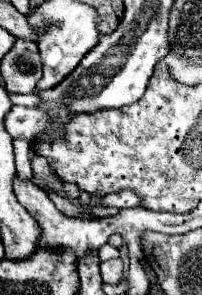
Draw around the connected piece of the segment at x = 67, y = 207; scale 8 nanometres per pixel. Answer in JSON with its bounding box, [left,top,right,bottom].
[49,191,95,221]

